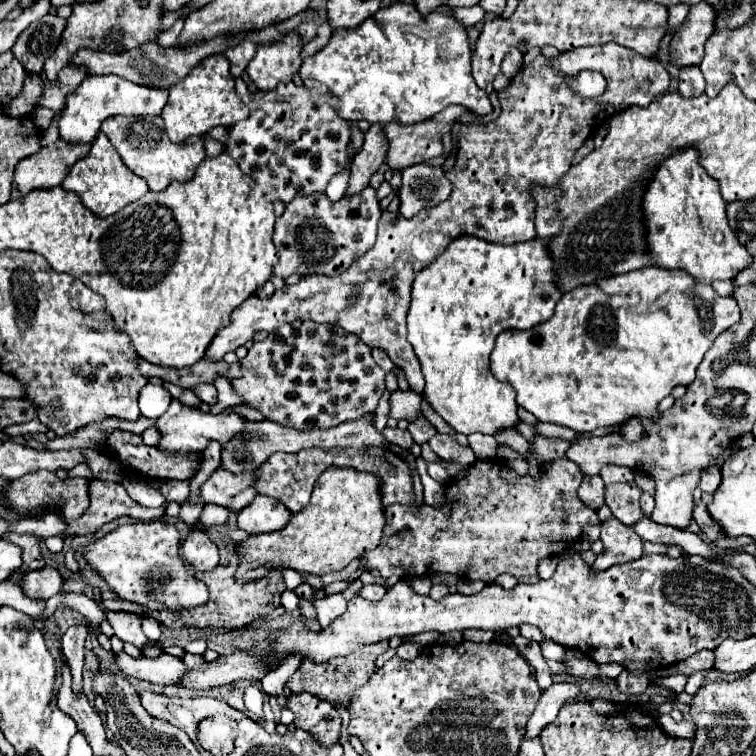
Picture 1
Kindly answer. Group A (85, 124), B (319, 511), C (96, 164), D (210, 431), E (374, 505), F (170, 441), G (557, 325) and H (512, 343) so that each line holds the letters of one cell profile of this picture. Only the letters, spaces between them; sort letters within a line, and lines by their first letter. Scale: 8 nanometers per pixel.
A
B E
C
D F
G H

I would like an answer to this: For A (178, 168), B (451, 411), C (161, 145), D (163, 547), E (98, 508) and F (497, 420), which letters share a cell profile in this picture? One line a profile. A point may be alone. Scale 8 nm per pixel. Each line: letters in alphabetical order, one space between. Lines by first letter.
A C
B F
D
E

